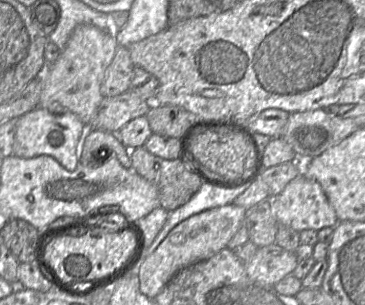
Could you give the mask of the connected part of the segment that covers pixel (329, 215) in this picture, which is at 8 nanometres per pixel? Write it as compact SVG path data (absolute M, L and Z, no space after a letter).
M298 175L273 199L274 214L279 225L298 232L334 228L339 219L322 186Z

